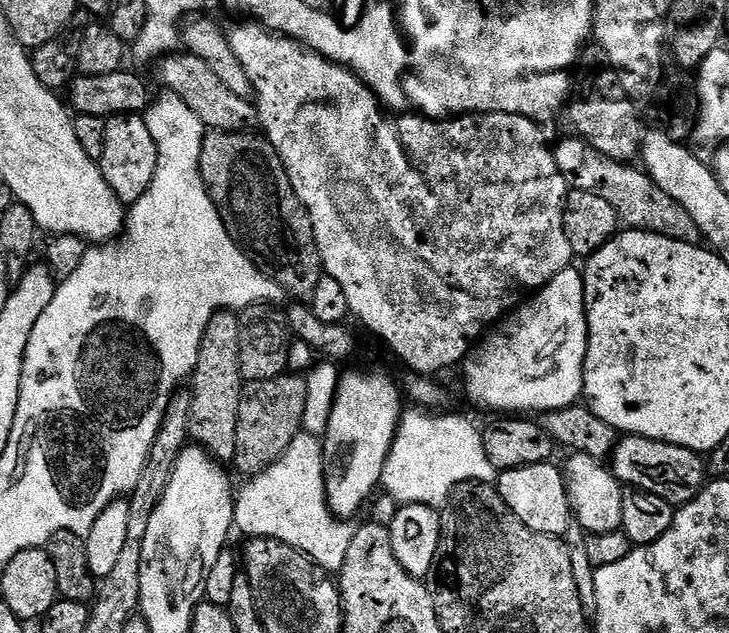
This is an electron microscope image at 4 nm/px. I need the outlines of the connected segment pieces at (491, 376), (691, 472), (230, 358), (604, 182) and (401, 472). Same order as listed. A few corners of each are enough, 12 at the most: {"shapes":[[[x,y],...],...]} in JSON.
{"shapes":[[[579,267],[554,274],[473,347],[464,388],[496,414],[584,391]],[[621,435],[617,480],[674,506],[704,489],[701,453]],[[240,317],[206,322],[190,377],[191,439],[236,458]],[[587,140],[555,145],[569,189],[625,227],[700,244],[694,218],[632,164]],[[451,412],[405,413],[383,466],[395,503],[443,507],[492,484],[483,433]]]}

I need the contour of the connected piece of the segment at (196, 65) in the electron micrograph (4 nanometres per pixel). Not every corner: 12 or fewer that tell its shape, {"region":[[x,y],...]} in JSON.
{"region":[[187,50],[159,57],[163,87],[205,129],[243,132],[257,123],[234,94]]}

